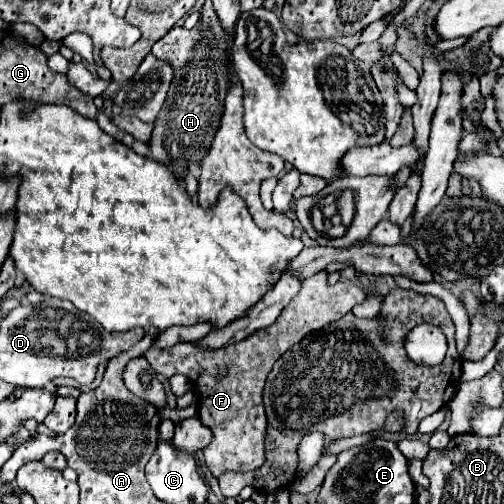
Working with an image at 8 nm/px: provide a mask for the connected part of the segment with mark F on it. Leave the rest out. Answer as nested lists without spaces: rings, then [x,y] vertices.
[[[320,271],[308,279],[304,279],[300,291],[296,293],[296,297],[292,299],[292,303],[288,307],[284,307],[284,311],[280,313],[280,319],[276,319],[276,323],[272,323],[272,327],[260,329],[256,331],[256,335],[248,335],[248,339],[242,339],[240,343],[230,343],[228,347],[220,347],[216,351],[212,351],[210,347],[200,347],[198,343],[176,343],[174,347],[168,349],[158,349],[158,347],[150,347],[148,353],[144,353],[144,357],[148,359],[148,363],[152,365],[152,369],[164,377],[172,377],[172,375],[186,375],[192,383],[194,389],[198,393],[198,415],[202,419],[202,423],[206,427],[212,429],[214,437],[212,443],[208,447],[202,449],[204,453],[204,461],[206,467],[210,469],[210,473],[218,479],[224,471],[258,471],[260,465],[264,465],[266,453],[264,453],[264,441],[266,441],[266,415],[264,415],[264,403],[262,403],[262,391],[266,385],[266,377],[272,371],[272,365],[276,363],[276,359],[280,359],[280,355],[284,351],[288,351],[292,345],[300,343],[300,339],[304,339],[308,333],[326,327],[328,323],[338,321],[340,317],[344,317],[346,313],[350,313],[350,309],[358,303],[362,303],[366,299],[366,293],[362,287],[350,283],[350,281],[338,281],[336,285],[328,285],[326,281],[328,273]]]

